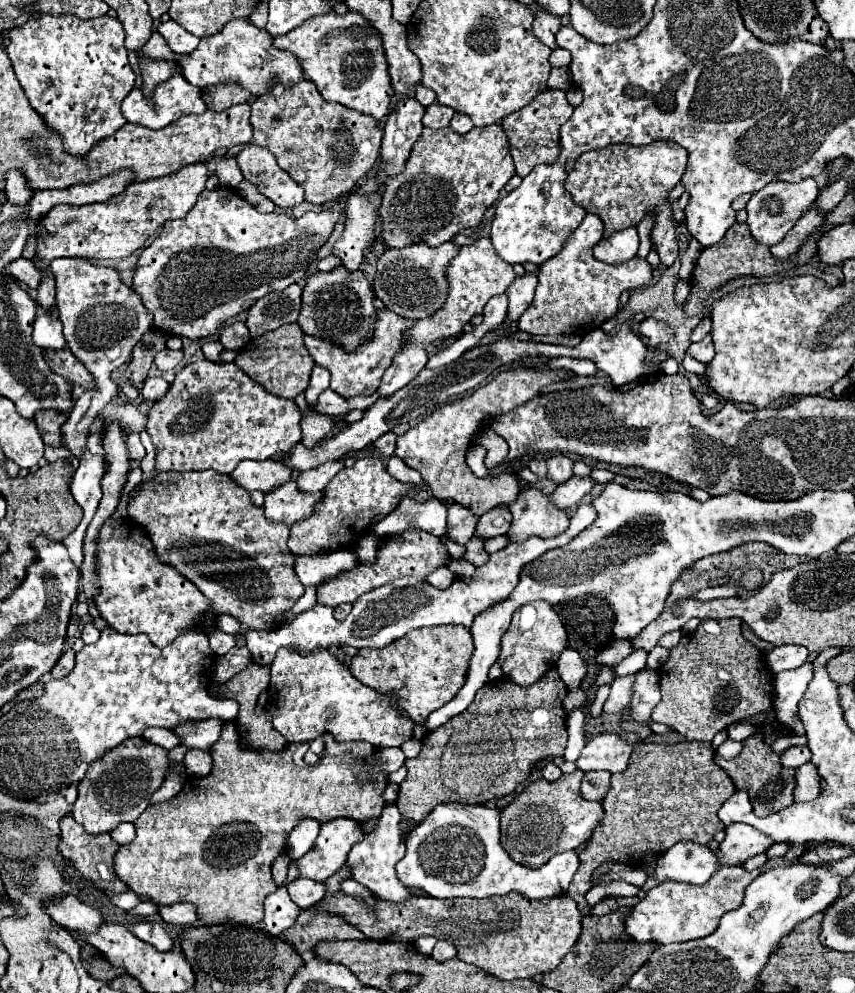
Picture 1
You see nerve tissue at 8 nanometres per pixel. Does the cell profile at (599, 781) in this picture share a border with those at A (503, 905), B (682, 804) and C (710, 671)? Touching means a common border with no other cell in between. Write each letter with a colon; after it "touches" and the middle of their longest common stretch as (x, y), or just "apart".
A: apart
B: touches (609, 788)
C: apart

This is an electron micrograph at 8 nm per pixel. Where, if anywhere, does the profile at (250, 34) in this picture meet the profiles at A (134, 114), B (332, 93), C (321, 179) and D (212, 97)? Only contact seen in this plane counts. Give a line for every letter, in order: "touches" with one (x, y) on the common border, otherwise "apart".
A: touches (189, 81)
B: touches (293, 54)
C: touches (283, 86)
D: touches (230, 83)

